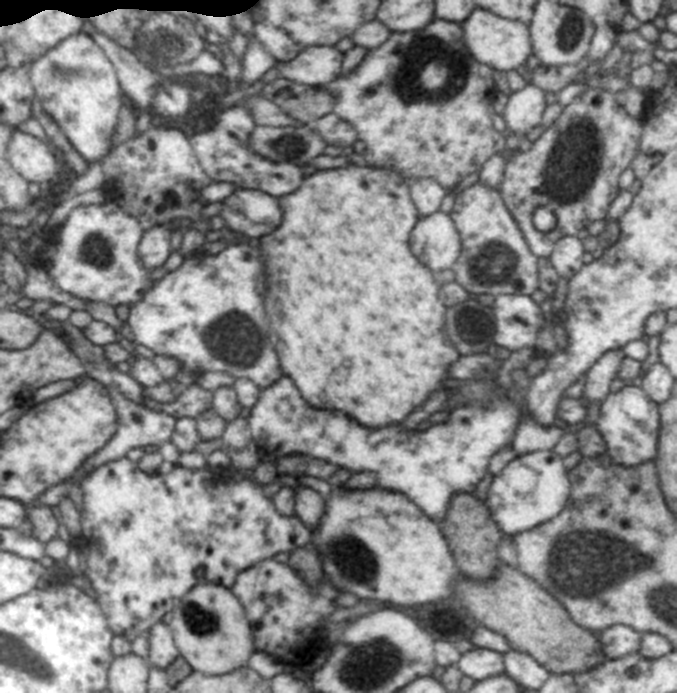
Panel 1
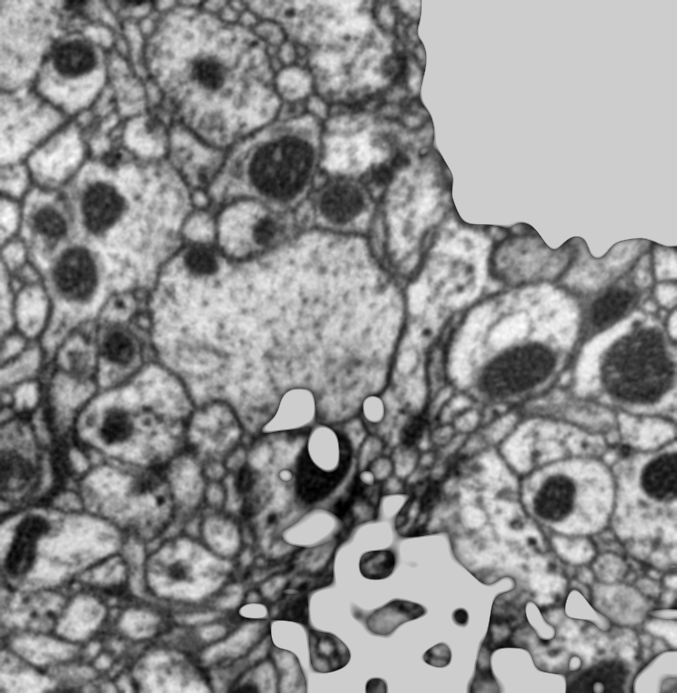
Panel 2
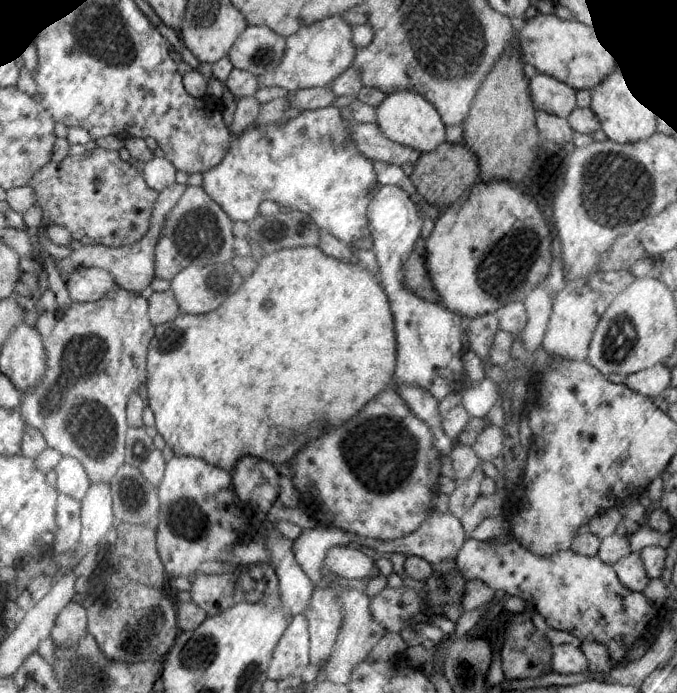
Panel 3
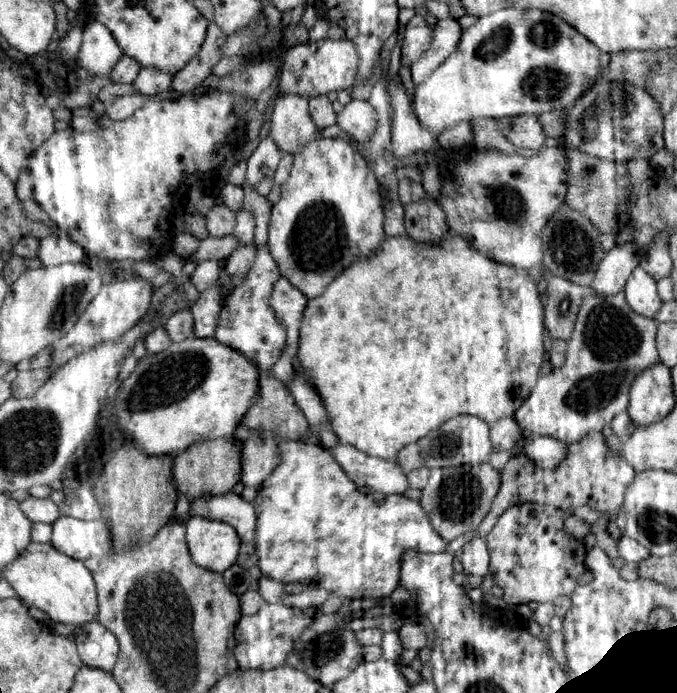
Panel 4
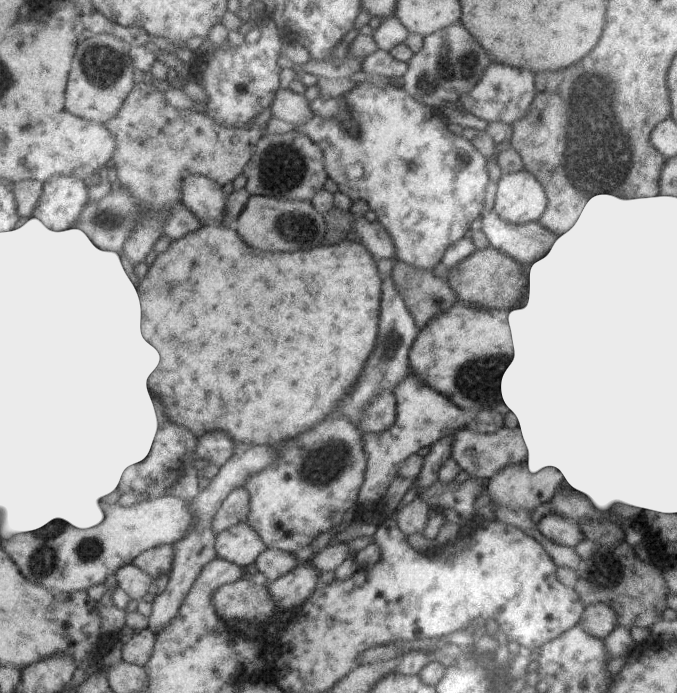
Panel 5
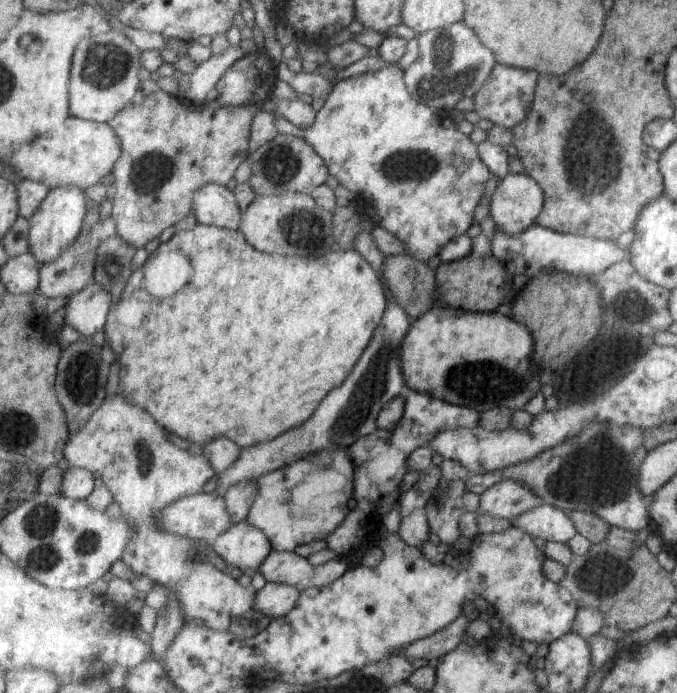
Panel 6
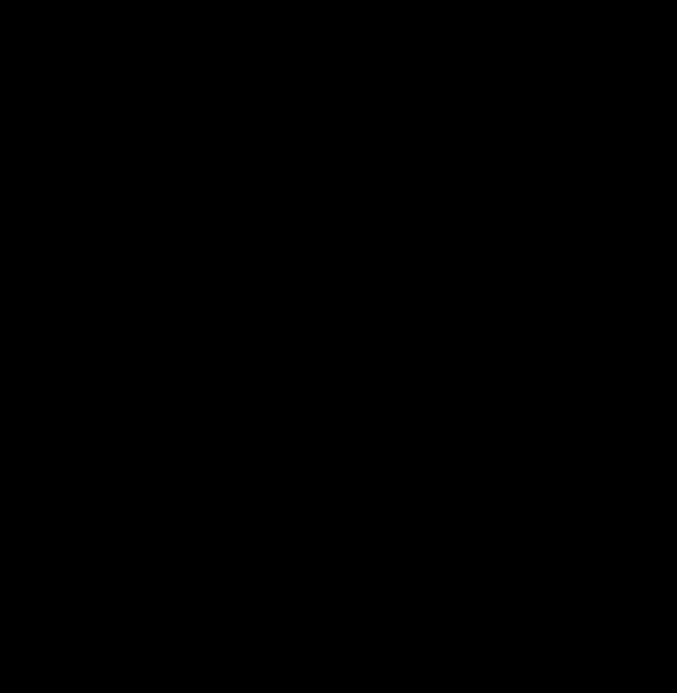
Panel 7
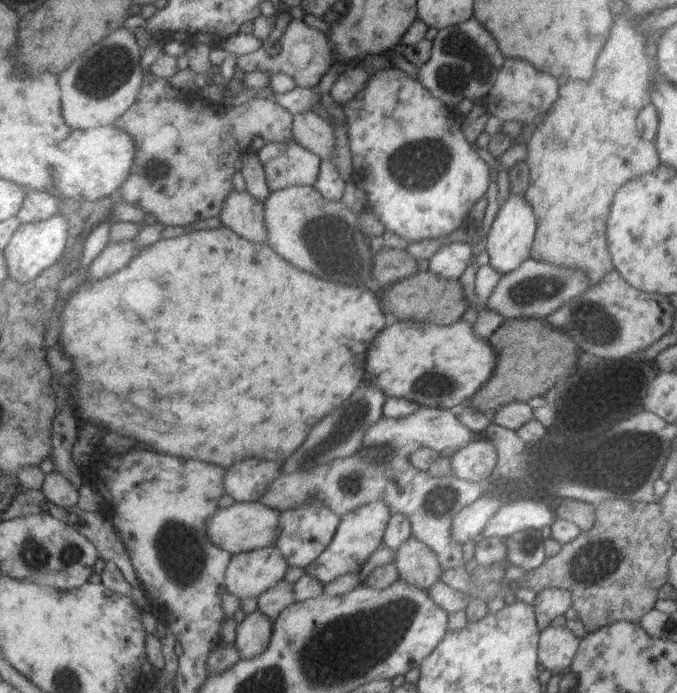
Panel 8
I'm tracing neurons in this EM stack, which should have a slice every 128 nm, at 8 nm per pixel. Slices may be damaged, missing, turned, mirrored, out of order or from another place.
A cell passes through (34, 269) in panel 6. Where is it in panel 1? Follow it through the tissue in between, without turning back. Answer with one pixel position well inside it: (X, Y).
(318, 64)

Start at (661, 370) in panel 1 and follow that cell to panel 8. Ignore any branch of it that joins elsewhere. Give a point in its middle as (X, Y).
(463, 61)

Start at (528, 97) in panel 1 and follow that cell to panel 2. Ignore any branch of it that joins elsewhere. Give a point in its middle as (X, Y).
(144, 136)

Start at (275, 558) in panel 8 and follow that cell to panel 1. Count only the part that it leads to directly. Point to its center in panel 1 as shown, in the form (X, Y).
(155, 247)

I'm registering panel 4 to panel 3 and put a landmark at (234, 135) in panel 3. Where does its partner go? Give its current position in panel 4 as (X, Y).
(385, 581)

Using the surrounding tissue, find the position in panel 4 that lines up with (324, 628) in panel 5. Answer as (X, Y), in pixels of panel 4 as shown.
(257, 73)

